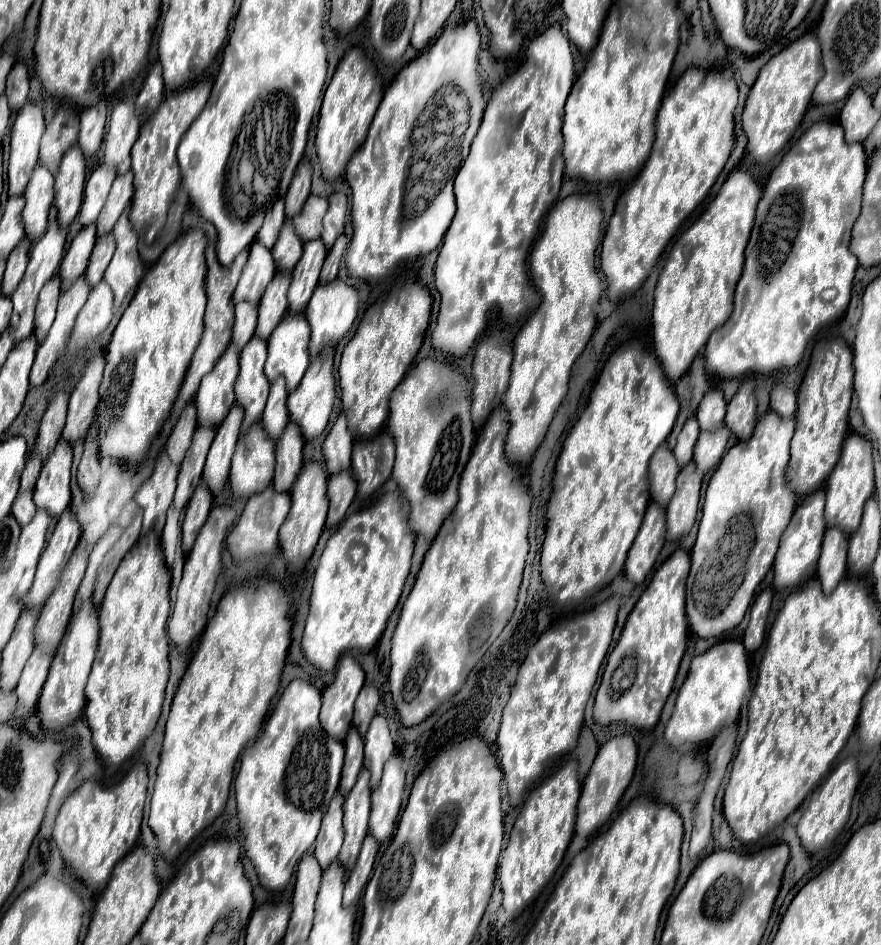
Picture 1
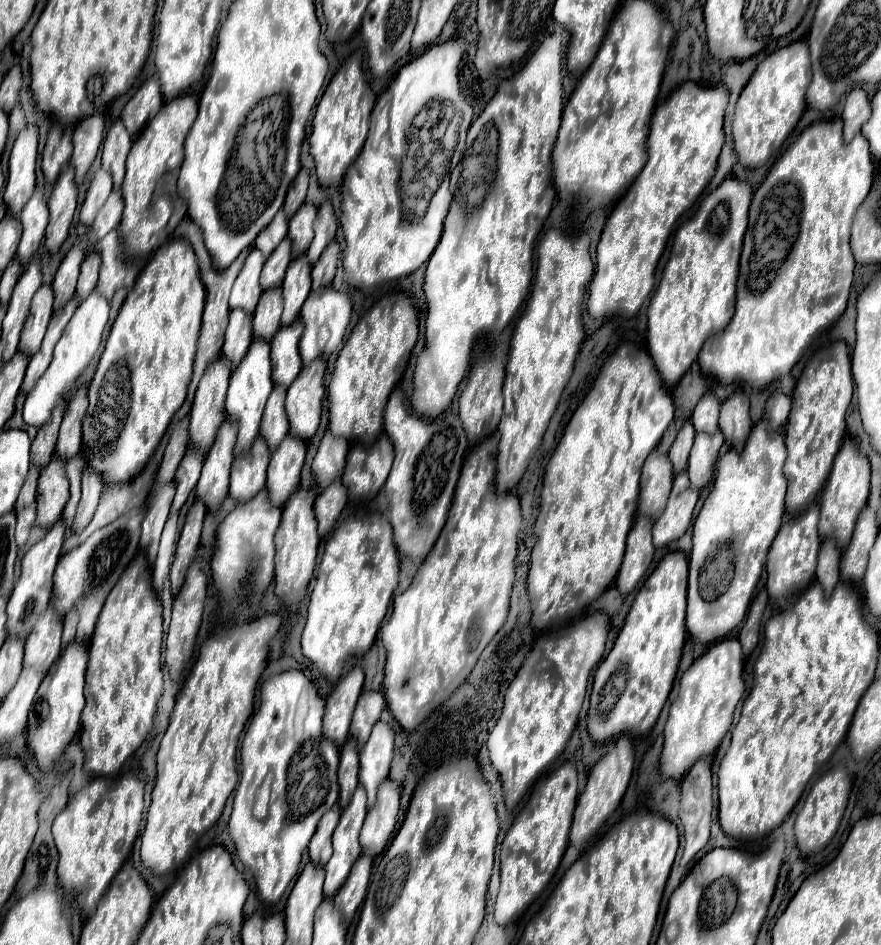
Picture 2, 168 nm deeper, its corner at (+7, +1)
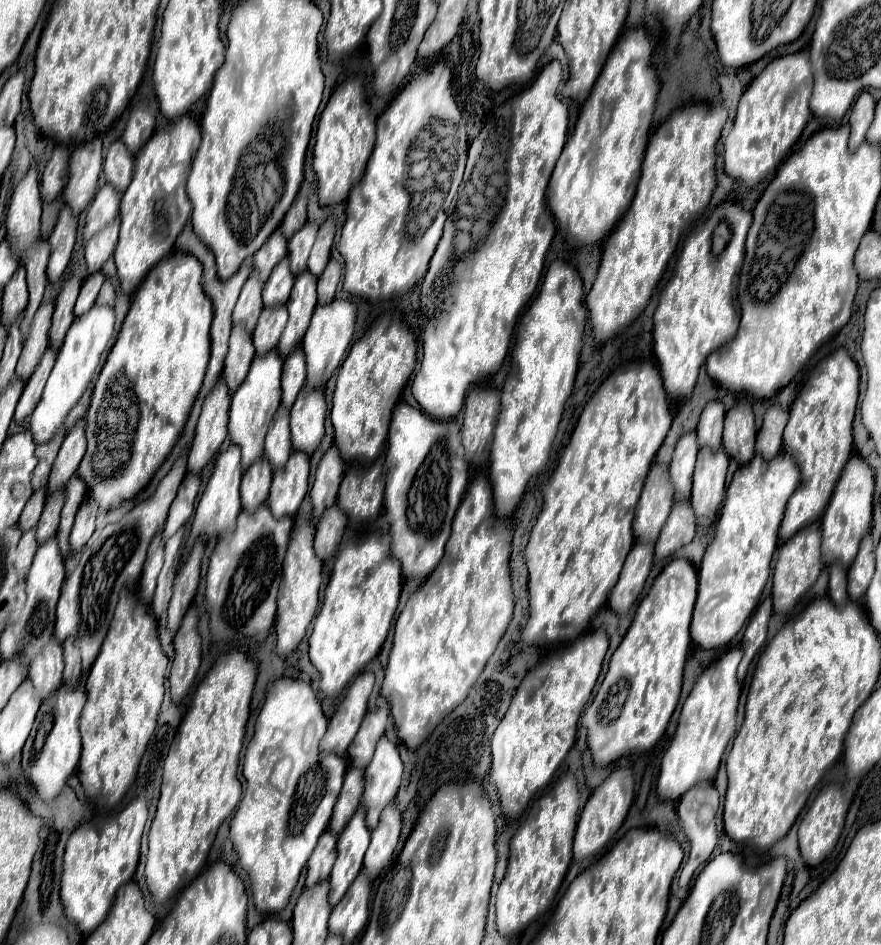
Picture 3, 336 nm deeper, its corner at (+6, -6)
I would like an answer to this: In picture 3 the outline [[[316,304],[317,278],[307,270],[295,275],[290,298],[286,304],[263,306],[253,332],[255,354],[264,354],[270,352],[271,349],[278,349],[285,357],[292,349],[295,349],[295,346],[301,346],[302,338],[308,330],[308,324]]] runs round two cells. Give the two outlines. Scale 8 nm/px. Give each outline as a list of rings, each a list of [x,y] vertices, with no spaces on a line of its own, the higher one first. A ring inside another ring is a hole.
[[[307,270],[295,275],[290,298],[286,302],[289,318],[277,348],[283,357],[295,346],[301,346],[316,304],[317,278]]]
[[[286,304],[263,306],[253,332],[255,354],[268,353],[278,348],[288,318]]]

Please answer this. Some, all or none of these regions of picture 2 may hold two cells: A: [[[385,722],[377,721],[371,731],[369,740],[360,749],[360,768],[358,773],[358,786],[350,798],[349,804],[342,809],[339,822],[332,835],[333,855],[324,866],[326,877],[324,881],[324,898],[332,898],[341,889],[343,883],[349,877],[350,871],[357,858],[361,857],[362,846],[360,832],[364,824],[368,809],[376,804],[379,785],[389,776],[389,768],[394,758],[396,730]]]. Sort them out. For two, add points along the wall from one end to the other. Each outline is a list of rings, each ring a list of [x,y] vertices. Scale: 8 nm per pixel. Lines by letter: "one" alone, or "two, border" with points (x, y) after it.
A: two, border (359, 783), (365, 791), (367, 798), (365, 805), (368, 808)

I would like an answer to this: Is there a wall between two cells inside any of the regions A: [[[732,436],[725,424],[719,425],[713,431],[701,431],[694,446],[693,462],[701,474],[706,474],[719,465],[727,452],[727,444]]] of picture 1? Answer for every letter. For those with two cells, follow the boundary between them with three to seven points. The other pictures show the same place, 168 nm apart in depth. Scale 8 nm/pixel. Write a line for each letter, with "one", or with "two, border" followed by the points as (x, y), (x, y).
A: one

